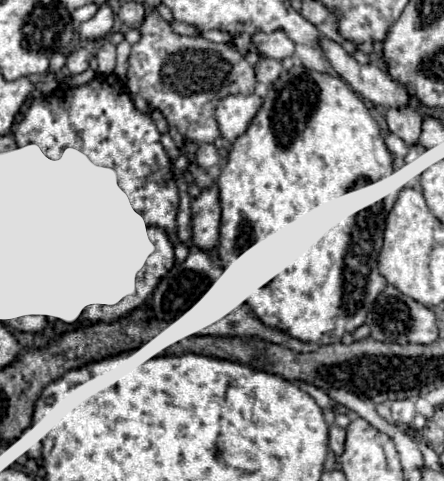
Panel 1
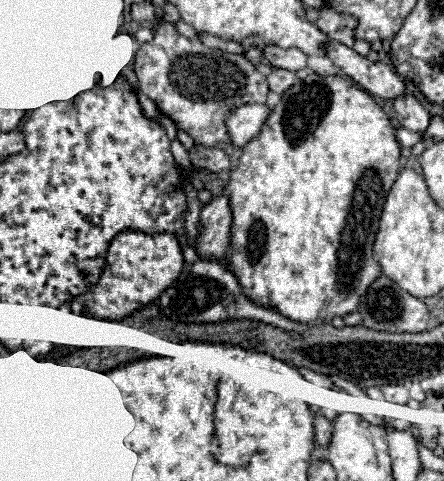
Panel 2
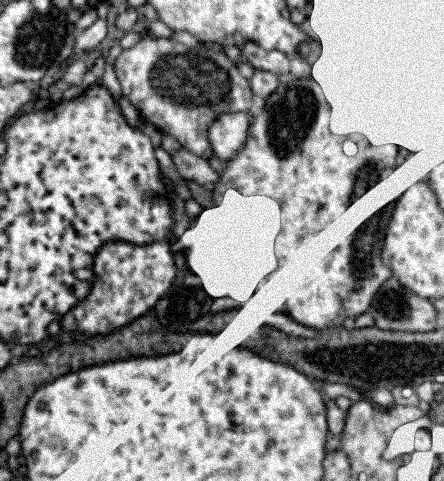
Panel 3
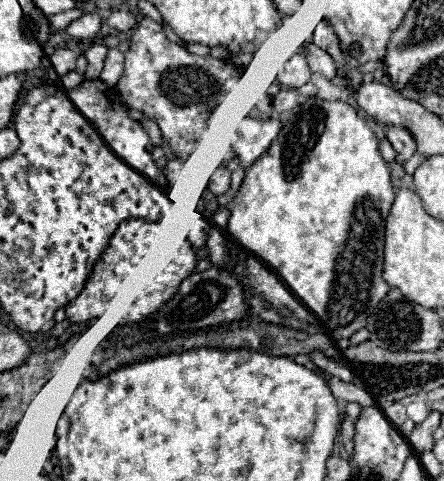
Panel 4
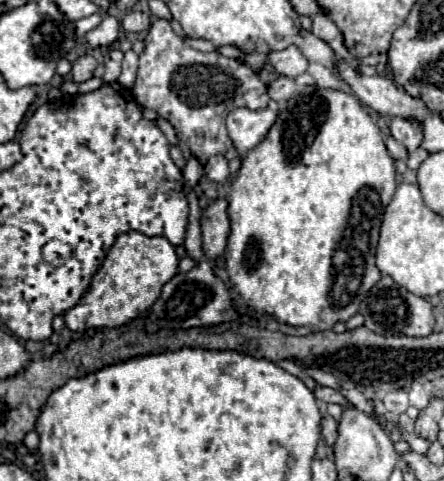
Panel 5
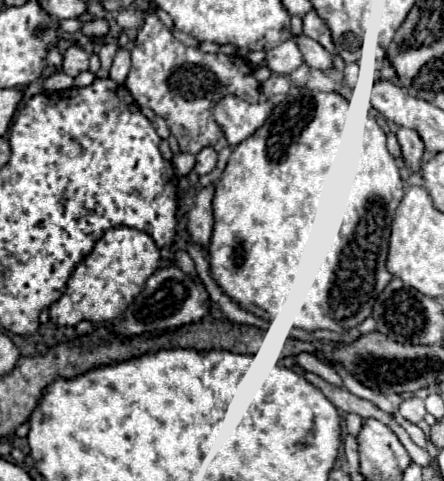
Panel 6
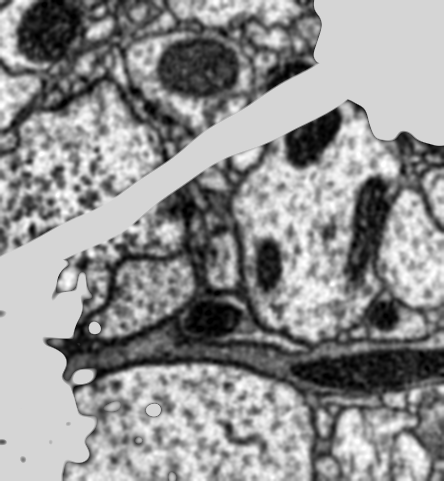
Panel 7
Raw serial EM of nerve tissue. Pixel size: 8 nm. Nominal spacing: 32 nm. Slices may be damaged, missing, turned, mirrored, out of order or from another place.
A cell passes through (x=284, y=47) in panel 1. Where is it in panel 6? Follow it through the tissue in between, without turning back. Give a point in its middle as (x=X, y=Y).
(x=284, y=60)

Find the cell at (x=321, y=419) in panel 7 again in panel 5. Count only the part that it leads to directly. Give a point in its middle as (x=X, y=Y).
(x=330, y=430)

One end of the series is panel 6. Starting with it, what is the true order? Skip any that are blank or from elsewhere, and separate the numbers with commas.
6, 4, 5, 1, 2, 3, 7

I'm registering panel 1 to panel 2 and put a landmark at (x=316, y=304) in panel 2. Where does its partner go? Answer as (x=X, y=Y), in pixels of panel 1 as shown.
(x=325, y=322)

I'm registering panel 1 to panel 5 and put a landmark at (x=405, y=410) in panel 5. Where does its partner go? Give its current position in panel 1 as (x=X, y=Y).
(x=412, y=420)

